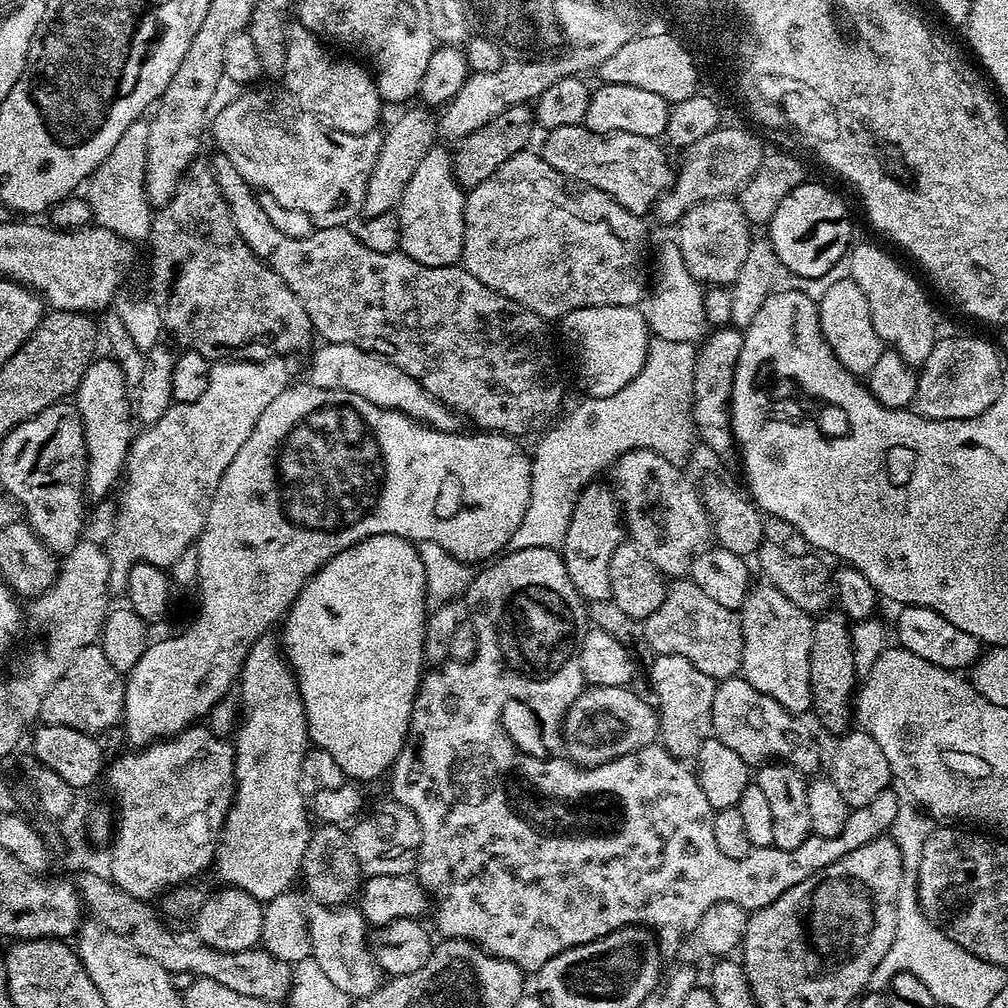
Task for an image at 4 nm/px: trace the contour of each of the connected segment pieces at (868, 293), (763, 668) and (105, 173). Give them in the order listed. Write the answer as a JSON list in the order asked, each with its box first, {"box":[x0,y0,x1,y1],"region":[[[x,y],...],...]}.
[{"box":[846,244,938,368],"region":[[[872,244],[853,245],[846,258],[847,264],[850,270],[848,276],[858,284],[869,302],[873,328],[882,342],[897,352],[907,364],[915,368],[924,364],[936,344],[938,333],[930,300],[917,280],[888,253]]]},{"box":[738,582,813,714],"region":[[[760,582],[760,585],[749,587],[744,605],[738,609],[740,629],[742,630],[742,669],[743,679],[750,682],[754,690],[761,692],[774,703],[779,704],[785,712],[801,714],[812,708],[812,687],[810,686],[810,654],[812,653],[813,617],[807,612],[798,610],[788,598],[779,592],[774,585]]]},{"box":[86,134,154,242],"region":[[[122,134],[122,138],[118,138],[118,146],[114,146],[114,150],[101,162],[98,171],[92,173],[86,184],[89,192],[86,199],[99,227],[129,242],[147,241],[154,212],[146,198],[145,174],[146,152],[128,152],[128,136]]]}]

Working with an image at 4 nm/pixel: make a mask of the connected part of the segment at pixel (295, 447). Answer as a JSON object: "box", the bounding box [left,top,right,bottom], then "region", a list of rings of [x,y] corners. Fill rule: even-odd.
{"box":[122,382,532,749],"region":[[[310,382],[303,383],[297,388],[296,385],[289,386],[282,394],[278,394],[278,398],[274,398],[274,402],[270,402],[270,406],[266,406],[266,410],[262,410],[262,418],[258,418],[254,430],[250,430],[250,438],[242,442],[238,454],[234,454],[234,462],[226,466],[226,474],[222,474],[218,482],[216,498],[210,502],[210,510],[206,514],[200,539],[194,545],[196,557],[194,583],[196,583],[196,592],[200,595],[200,606],[192,624],[184,634],[176,638],[149,643],[139,656],[138,662],[125,677],[122,729],[124,728],[126,738],[132,744],[130,746],[135,749],[143,749],[163,738],[173,738],[201,721],[198,719],[205,719],[215,704],[236,688],[234,687],[236,679],[239,678],[252,647],[276,623],[277,627],[287,617],[289,608],[304,589],[304,583],[312,579],[313,574],[321,566],[330,562],[330,558],[342,554],[342,550],[375,536],[397,536],[402,540],[413,542],[436,543],[448,551],[454,559],[460,560],[467,566],[474,566],[476,563],[479,565],[481,562],[499,557],[511,545],[514,530],[518,530],[526,514],[526,506],[530,500],[532,462],[529,453],[524,453],[516,445],[519,443],[513,437],[506,436],[503,432],[483,430],[473,431],[473,436],[459,436],[456,430],[429,428],[419,420],[411,420],[401,412],[392,412],[388,408],[374,406],[366,402],[366,398],[358,398],[358,394],[315,388]]]}

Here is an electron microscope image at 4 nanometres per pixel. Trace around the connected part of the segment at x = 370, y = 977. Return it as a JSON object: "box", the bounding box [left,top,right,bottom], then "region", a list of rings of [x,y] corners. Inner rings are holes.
{"box":[307,906,382,998],"region":[[[316,906],[313,912],[307,913],[308,921],[308,937],[312,943],[312,951],[310,955],[316,960],[318,966],[321,967],[321,974],[324,978],[332,983],[333,989],[339,993],[341,997],[363,998],[371,995],[382,983],[382,973],[376,967],[375,960],[372,959],[370,951],[370,938],[368,934],[364,934],[366,929],[366,921],[364,915],[360,913],[359,907],[356,906]]]}

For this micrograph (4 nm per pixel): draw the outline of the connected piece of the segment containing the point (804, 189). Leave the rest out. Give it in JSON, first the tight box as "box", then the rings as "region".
{"box":[766,182,852,280],"region":[[[803,182],[779,205],[766,224],[767,239],[771,241],[783,267],[796,276],[816,280],[824,276],[836,263],[845,259],[850,248],[852,224],[848,221],[848,208],[828,188],[820,184]]]}

